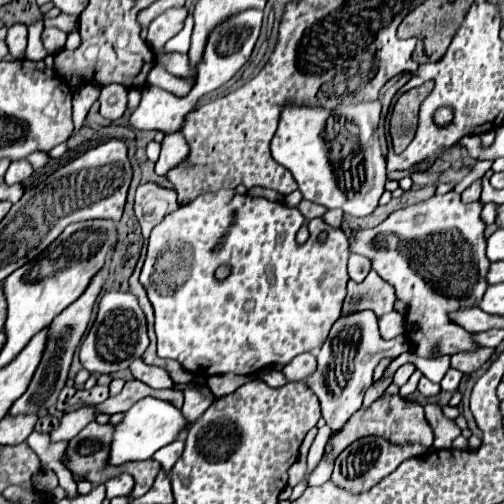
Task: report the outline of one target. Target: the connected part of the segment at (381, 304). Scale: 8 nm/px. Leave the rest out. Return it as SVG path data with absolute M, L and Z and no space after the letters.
M371 270L369 276L361 284L347 286L343 314L369 308L377 316L381 316L381 314L393 310L395 300L397 300L397 296L393 294L393 286L389 286L389 282L385 282L381 276L377 276L375 270Z

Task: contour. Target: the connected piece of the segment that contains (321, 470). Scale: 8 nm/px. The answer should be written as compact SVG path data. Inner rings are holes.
M321 460L319 466L309 474L309 486L321 486L331 478L333 472L333 464L329 464L327 460Z

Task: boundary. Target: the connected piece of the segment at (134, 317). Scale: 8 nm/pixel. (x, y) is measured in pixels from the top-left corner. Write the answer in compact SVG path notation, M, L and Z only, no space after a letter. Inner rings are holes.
M111 290L105 292L105 296L99 302L97 318L85 336L81 344L81 364L91 374L111 374L123 368L129 368L129 364L139 358L149 346L147 338L147 320L145 314L137 302L137 298L131 292L119 292Z

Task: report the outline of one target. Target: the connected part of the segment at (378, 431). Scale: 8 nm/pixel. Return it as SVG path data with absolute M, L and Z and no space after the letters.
M381 396L369 408L357 412L353 418L349 418L349 422L341 430L337 430L337 438L333 438L333 454L329 454L329 458L337 458L341 450L345 450L351 442L355 442L363 436L381 436L381 438L385 438L389 442L397 442L397 444L417 442L427 448L433 444L433 430L425 420L423 406L417 400L409 400L409 398L401 398L401 396Z

